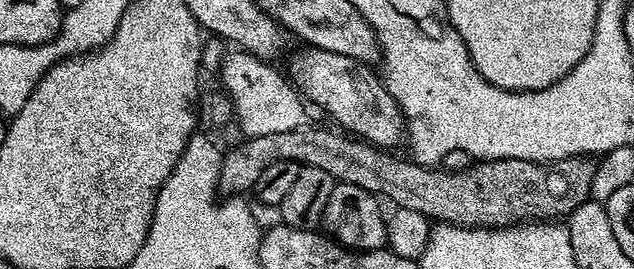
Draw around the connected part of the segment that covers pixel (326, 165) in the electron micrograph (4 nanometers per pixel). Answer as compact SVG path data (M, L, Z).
M303 127L280 131L276 135L242 139L235 149L227 148L222 154L222 166L217 173L219 190L226 195L249 194L264 167L277 161L297 161L299 166L311 165L320 167L320 171L328 171L335 182L352 183L369 193L383 198L386 196L388 200L395 201L393 204L397 208L420 211L420 215L429 217L431 222L473 227L478 231L566 219L572 211L576 211L576 207L580 207L580 203L591 200L590 184L595 162L590 157L543 162L500 159L447 171L442 167L419 165L413 159L401 161L393 157L393 152L330 129Z

